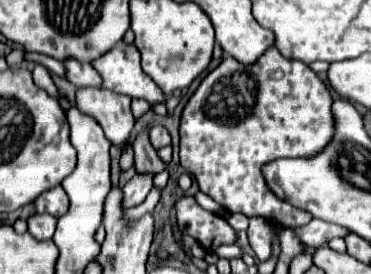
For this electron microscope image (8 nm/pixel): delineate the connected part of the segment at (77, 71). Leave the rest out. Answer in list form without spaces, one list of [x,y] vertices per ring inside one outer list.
[[[75,60],[63,62],[67,68],[67,80],[77,88],[103,88],[103,78],[91,64],[81,64]]]

